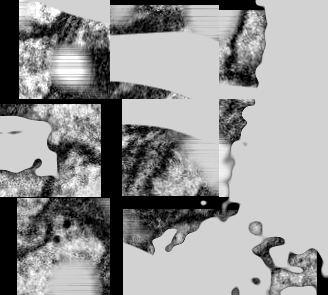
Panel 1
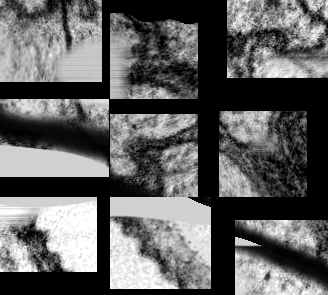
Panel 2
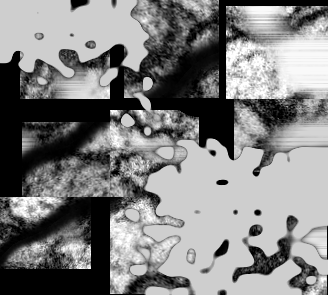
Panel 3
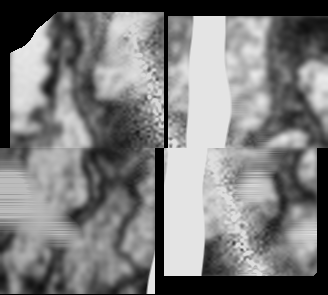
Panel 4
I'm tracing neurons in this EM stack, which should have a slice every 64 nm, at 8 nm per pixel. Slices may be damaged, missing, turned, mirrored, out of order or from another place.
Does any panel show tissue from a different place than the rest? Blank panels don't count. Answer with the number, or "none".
none

